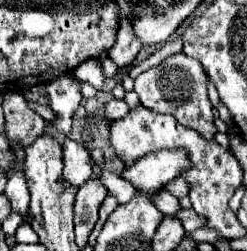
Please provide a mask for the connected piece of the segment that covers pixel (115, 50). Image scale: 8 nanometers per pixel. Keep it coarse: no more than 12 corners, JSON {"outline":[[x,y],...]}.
{"outline":[[121,18],[109,58],[125,68],[143,44],[133,34],[131,18]]}

